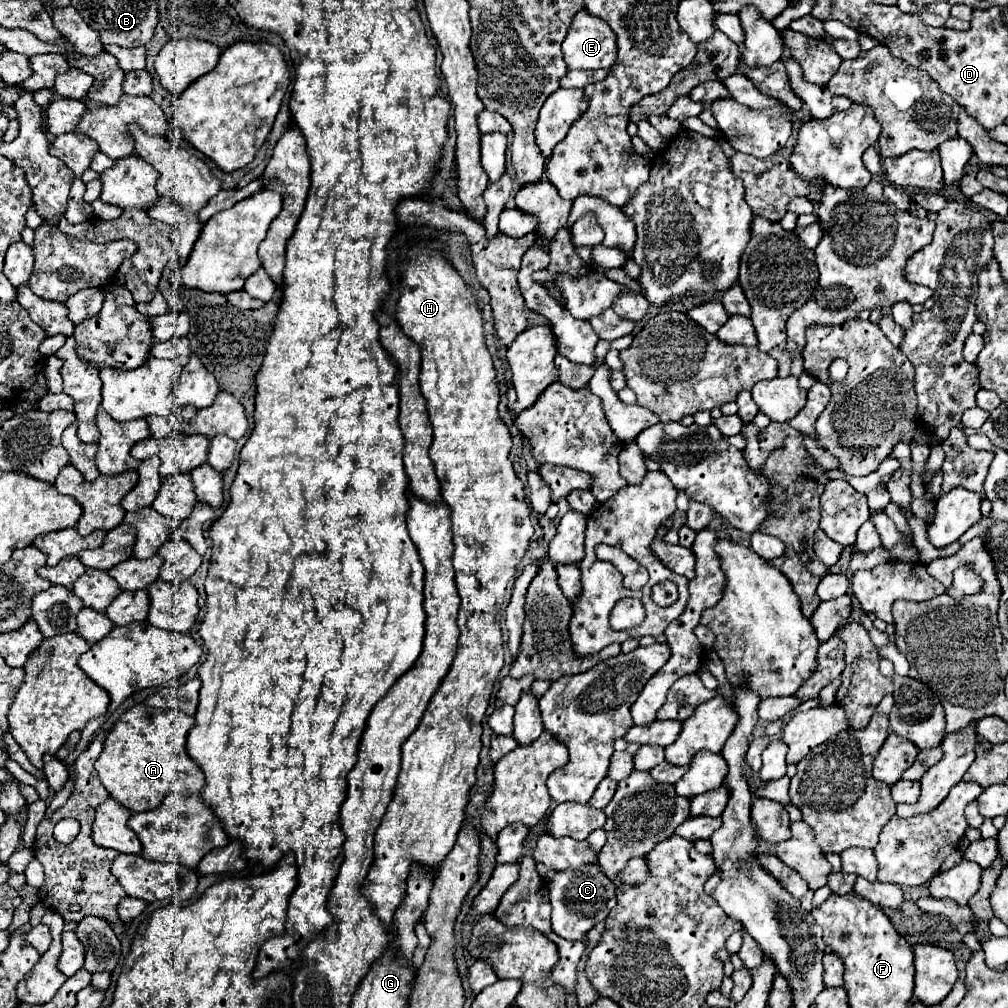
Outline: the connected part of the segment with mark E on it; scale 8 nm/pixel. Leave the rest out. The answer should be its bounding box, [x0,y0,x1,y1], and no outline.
[562,10,616,70]

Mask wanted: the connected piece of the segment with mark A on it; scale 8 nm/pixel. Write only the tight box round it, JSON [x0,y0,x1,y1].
[94,704,204,812]

